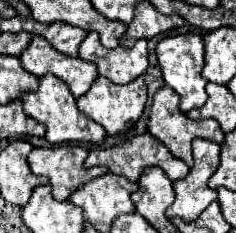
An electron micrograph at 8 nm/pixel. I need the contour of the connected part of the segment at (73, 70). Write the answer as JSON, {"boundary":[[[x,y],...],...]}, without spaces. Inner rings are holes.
{"boundary":[[[34,36],[30,46],[20,54],[20,62],[22,68],[26,68],[30,74],[38,78],[46,76],[48,72],[58,76],[62,82],[68,84],[76,98],[84,96],[84,92],[98,78],[98,70],[94,68],[94,64],[82,58],[70,58],[66,54],[60,54],[38,36]]]}

